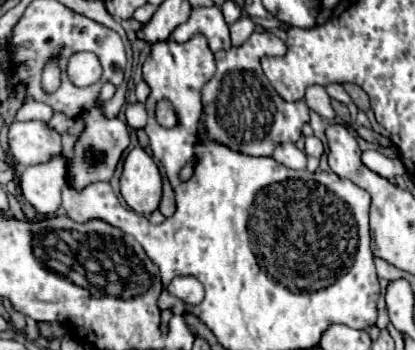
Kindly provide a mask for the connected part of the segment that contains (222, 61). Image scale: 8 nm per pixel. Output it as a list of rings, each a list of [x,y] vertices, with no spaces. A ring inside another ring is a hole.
[[[270,31],[252,33],[250,39],[228,51],[216,53],[216,73],[202,87],[202,119],[198,125],[198,141],[216,141],[232,151],[268,157],[278,143],[296,143],[302,135],[302,125],[308,123],[308,105],[300,101],[284,101],[270,81],[264,77],[260,59],[284,55],[286,45]]]

